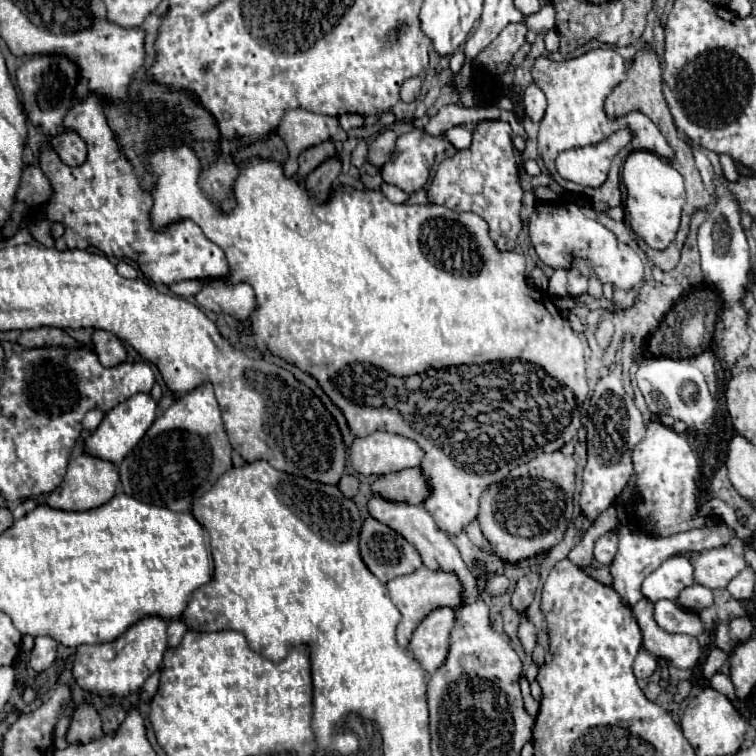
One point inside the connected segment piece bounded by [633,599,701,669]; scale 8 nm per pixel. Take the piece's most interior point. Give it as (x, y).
(682, 651)

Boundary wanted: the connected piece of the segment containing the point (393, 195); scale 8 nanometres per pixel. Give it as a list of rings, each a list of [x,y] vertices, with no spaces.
[[[383,183],[383,189],[381,189],[381,191],[385,193],[385,197],[387,197],[391,203],[405,203],[405,201],[409,199],[409,195],[407,195],[403,189],[395,187],[395,185]]]

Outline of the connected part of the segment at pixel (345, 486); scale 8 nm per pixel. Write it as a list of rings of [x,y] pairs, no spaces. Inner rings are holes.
[[[343,475],[337,487],[341,489],[341,493],[345,493],[345,497],[351,499],[351,497],[355,497],[357,491],[359,491],[359,481],[357,481],[355,475]]]

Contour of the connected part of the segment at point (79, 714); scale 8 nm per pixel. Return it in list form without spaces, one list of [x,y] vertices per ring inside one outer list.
[[[81,703],[73,709],[71,725],[67,731],[67,743],[87,743],[95,737],[101,737],[101,719],[91,703]]]

